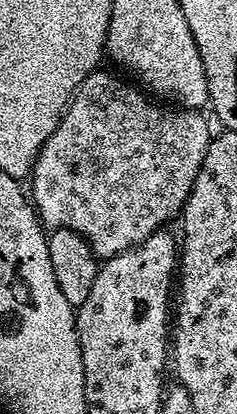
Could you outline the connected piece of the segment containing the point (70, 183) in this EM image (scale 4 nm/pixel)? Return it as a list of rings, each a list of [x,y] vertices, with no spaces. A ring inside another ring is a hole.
[[[103,69],[92,70],[71,95],[59,125],[35,155],[29,175],[29,198],[40,223],[48,231],[77,232],[91,243],[91,252],[99,260],[132,249],[156,230],[166,227],[166,222],[174,218],[176,221],[182,215],[213,137],[213,130],[207,127],[198,109],[160,104],[138,85],[130,86],[125,79]]]

